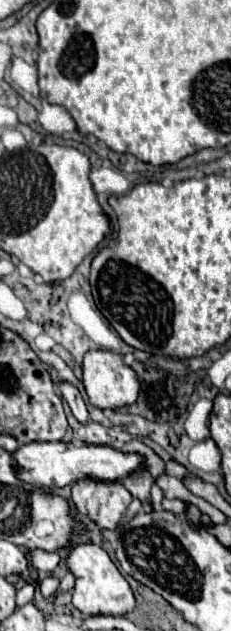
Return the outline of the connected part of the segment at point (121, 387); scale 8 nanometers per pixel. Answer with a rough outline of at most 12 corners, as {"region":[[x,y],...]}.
{"region":[[88,351],[82,383],[98,409],[130,407],[136,373],[112,351]]}

